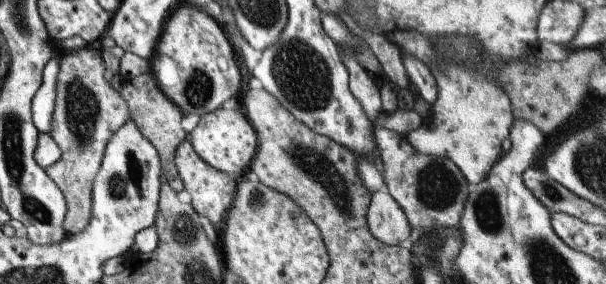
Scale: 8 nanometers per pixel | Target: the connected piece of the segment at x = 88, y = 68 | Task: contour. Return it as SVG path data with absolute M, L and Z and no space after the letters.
M84 46L62 55L56 80L56 97L48 132L58 144L61 156L45 170L66 200L63 228L76 235L89 224L92 213L92 188L99 172L106 144L117 129L131 118L129 105L105 80L105 63L101 51Z

